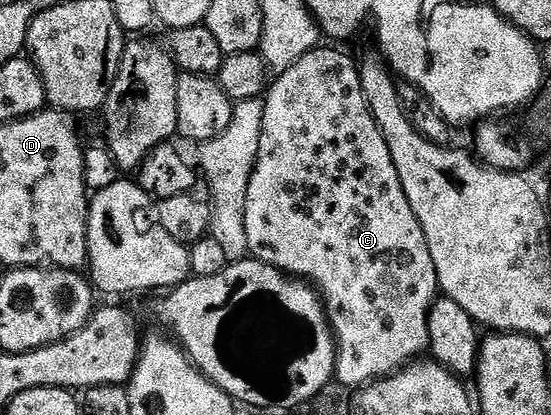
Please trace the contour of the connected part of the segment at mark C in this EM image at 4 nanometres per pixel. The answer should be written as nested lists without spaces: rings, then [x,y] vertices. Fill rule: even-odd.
[[[312,47],[309,52],[300,58],[303,62],[303,82],[299,82],[299,70],[293,66],[278,75],[279,86],[272,85],[264,99],[265,108],[263,126],[261,130],[259,152],[247,190],[244,206],[244,230],[248,253],[256,260],[271,265],[284,273],[303,279],[322,290],[324,309],[327,314],[331,331],[335,334],[337,355],[335,358],[335,374],[338,383],[343,383],[347,390],[355,390],[355,380],[361,382],[361,376],[376,374],[375,368],[389,368],[398,366],[401,356],[407,356],[414,361],[420,354],[428,351],[431,339],[429,338],[429,318],[431,305],[437,299],[439,279],[437,270],[433,266],[433,258],[429,254],[429,246],[425,242],[425,234],[421,230],[421,222],[417,222],[417,214],[412,210],[409,200],[401,186],[400,174],[396,163],[389,153],[388,143],[381,134],[380,127],[372,116],[372,105],[366,100],[362,82],[360,82],[360,67],[358,63],[341,62],[341,54],[335,48]],[[281,212],[303,212],[303,248],[285,244],[281,236]]]

